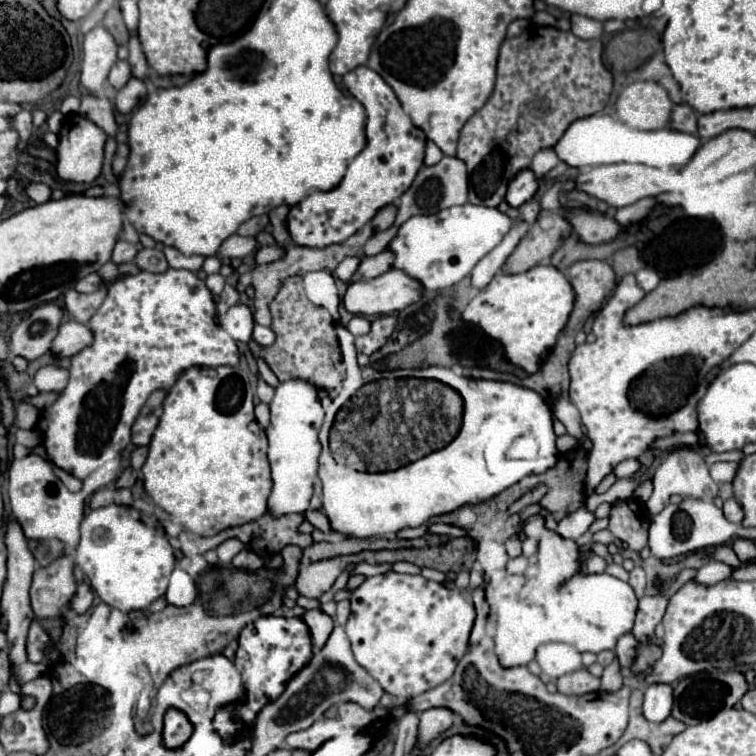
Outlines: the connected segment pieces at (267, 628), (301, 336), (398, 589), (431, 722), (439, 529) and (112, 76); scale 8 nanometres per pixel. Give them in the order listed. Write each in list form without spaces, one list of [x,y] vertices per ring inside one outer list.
[[[265,615],[249,623],[239,635],[239,649],[235,653],[235,665],[243,677],[247,703],[221,707],[213,721],[215,731],[227,743],[231,743],[241,731],[241,723],[251,727],[261,707],[265,707],[269,701],[275,701],[283,693],[287,681],[297,671],[301,671],[309,663],[309,659],[311,659],[311,637],[309,637],[309,627],[301,619]]]
[[[289,277],[281,285],[277,297],[271,303],[271,317],[273,317],[271,329],[275,331],[277,339],[271,347],[263,347],[261,353],[253,353],[253,357],[263,359],[271,367],[271,371],[277,375],[279,381],[303,379],[319,387],[321,379],[325,379],[327,375],[325,369],[333,367],[333,363],[339,365],[341,369],[341,355],[339,355],[333,319],[327,309],[321,309],[307,299],[301,277]]]
[[[389,571],[385,575],[367,577],[353,591],[351,615],[345,625],[345,631],[351,641],[355,661],[361,667],[365,667],[387,693],[399,699],[411,699],[441,685],[453,675],[457,663],[467,651],[467,641],[471,648],[487,641],[485,624],[473,626],[473,621],[475,621],[475,609],[459,591],[449,589],[435,581],[427,581],[421,575],[399,575]]]
[[[427,709],[419,717],[421,717],[421,723],[419,723],[419,739],[417,741],[419,741],[419,747],[425,749],[441,733],[451,729],[455,715],[449,713],[449,709]]]
[[[445,523],[429,525],[429,533],[437,533],[437,535],[451,535],[451,537],[463,537],[463,535],[465,535],[465,531],[463,531],[463,529],[455,529],[453,525],[445,525]]]
[[[117,61],[109,73],[109,83],[115,89],[121,89],[131,79],[131,67],[127,61]]]

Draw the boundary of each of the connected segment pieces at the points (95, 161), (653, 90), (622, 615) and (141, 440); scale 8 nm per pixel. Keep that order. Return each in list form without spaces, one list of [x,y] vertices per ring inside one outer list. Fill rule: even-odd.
[[[67,115],[63,119],[61,131],[59,131],[59,147],[57,147],[57,175],[63,181],[75,181],[75,183],[91,183],[95,181],[103,171],[103,153],[105,153],[105,141],[107,135],[103,129],[99,129],[87,115]]]
[[[635,81],[617,99],[617,115],[635,129],[665,129],[671,121],[673,101],[655,81]]]
[[[577,573],[565,585],[559,587],[559,599],[553,613],[541,607],[529,607],[517,597],[505,597],[497,609],[497,631],[495,631],[495,653],[501,655],[503,667],[527,665],[535,659],[535,649],[541,643],[561,641],[577,647],[581,653],[601,653],[605,649],[615,649],[621,635],[629,633],[635,623],[637,597],[629,583],[607,575],[583,575]],[[529,613],[529,623],[525,621]]]
[[[149,415],[145,419],[139,419],[133,427],[133,443],[135,445],[149,445],[151,433],[155,431],[157,423],[159,423],[159,417],[153,417],[153,415]]]

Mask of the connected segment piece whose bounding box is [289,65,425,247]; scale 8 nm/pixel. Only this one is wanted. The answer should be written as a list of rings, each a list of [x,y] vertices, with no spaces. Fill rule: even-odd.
[[[361,65],[343,75],[343,87],[367,111],[367,147],[353,159],[343,183],[331,191],[315,191],[291,207],[289,233],[291,239],[303,247],[327,247],[349,239],[371,221],[379,209],[395,203],[409,189],[423,165],[425,133],[413,125],[409,115],[401,109],[393,89],[379,73]]]

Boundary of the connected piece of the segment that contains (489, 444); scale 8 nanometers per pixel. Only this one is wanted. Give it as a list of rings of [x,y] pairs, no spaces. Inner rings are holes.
[[[447,367],[409,369],[405,377],[437,379],[459,391],[465,401],[461,431],[445,449],[393,473],[361,473],[341,467],[335,461],[319,461],[323,511],[333,531],[363,539],[397,533],[405,527],[419,527],[435,515],[451,513],[463,505],[483,503],[519,483],[523,477],[543,473],[557,463],[553,413],[537,391],[507,381],[459,377]],[[527,431],[535,435],[539,455],[517,455],[517,449],[513,449],[515,437]]]

